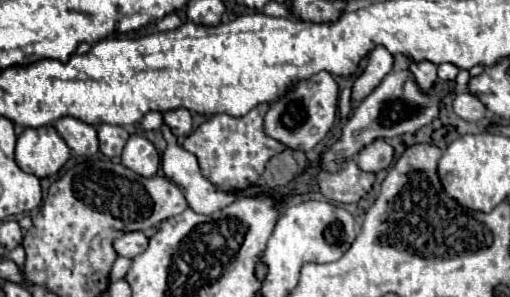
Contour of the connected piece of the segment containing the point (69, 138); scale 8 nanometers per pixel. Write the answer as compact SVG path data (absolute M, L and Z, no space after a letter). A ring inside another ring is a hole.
M60 118L54 122L56 132L62 136L62 140L70 146L70 150L78 156L88 156L98 152L98 136L96 128L78 120L78 118Z

